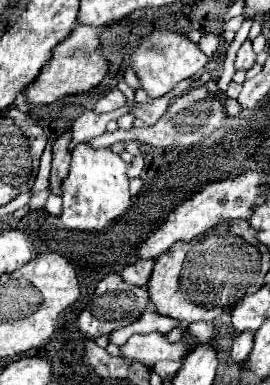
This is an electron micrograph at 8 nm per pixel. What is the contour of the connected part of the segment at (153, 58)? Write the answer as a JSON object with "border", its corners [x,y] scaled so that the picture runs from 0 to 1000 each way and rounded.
{"border":[[[570,78],[526,94],[481,156],[489,156],[489,182],[504,187],[526,218],[526,234],[556,255],[593,255],[622,244],[667,208],[726,197],[770,166],[770,145],[741,130],[726,109],[711,109],[696,94],[667,83],[630,83],[630,78]]]}

